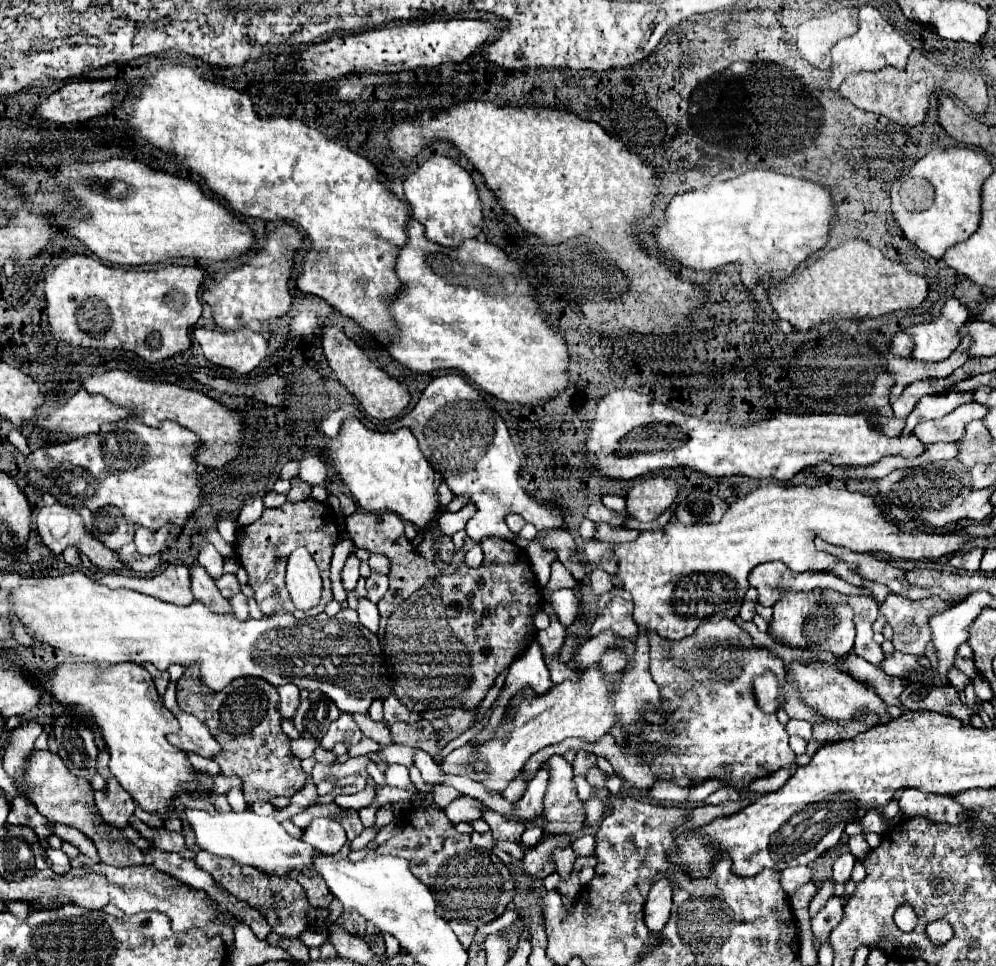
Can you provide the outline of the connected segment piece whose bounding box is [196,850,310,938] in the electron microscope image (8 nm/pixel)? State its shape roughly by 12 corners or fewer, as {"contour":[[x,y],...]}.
{"contour":[[206,850],[196,864],[276,934],[308,928],[308,900],[292,878],[268,876]]}

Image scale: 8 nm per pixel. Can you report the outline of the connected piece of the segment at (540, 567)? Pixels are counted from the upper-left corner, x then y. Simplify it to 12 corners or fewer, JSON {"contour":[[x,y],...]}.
{"contour":[[540,542],[525,549],[536,580],[546,586],[550,564],[558,558]]}

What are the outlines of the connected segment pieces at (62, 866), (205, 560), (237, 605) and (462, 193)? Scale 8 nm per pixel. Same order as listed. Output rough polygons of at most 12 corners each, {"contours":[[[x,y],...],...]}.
{"contours":[[[48,848],[50,868],[66,874],[72,868],[62,850]],[[212,544],[202,546],[197,561],[214,580],[222,576],[224,558]],[[236,594],[230,600],[238,620],[248,620],[248,598]],[[430,156],[404,180],[426,238],[458,248],[482,232],[470,172]]]}

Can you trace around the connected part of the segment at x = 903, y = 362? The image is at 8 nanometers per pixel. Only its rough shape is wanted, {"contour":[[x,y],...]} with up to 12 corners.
{"contour":[[964,344],[944,362],[918,362],[890,354],[896,376],[890,403],[916,380],[946,378],[970,358]]}

